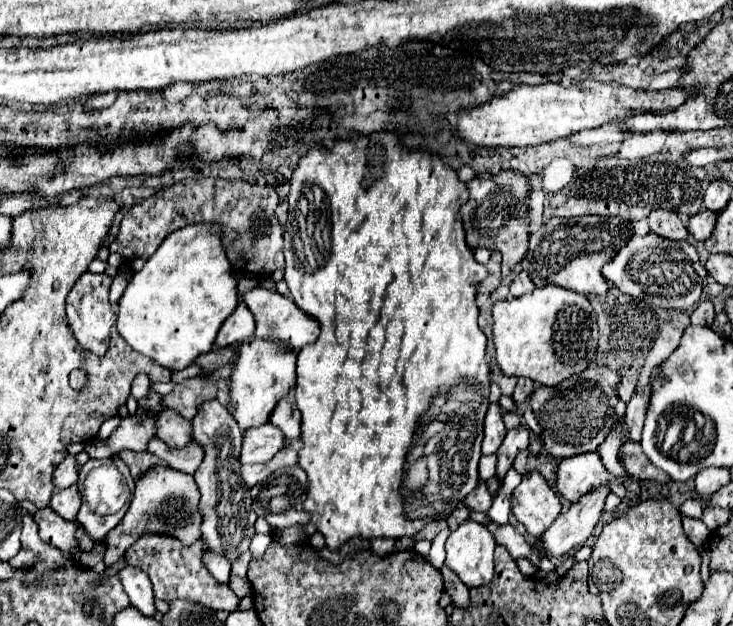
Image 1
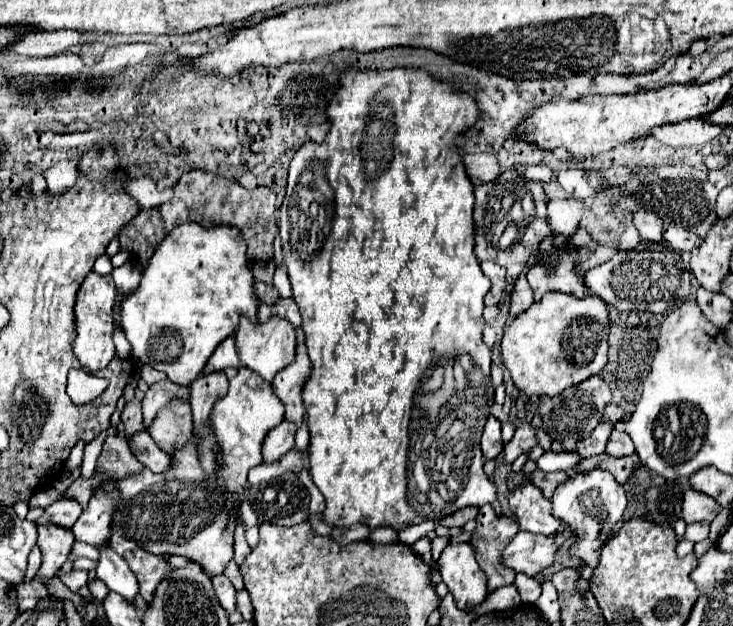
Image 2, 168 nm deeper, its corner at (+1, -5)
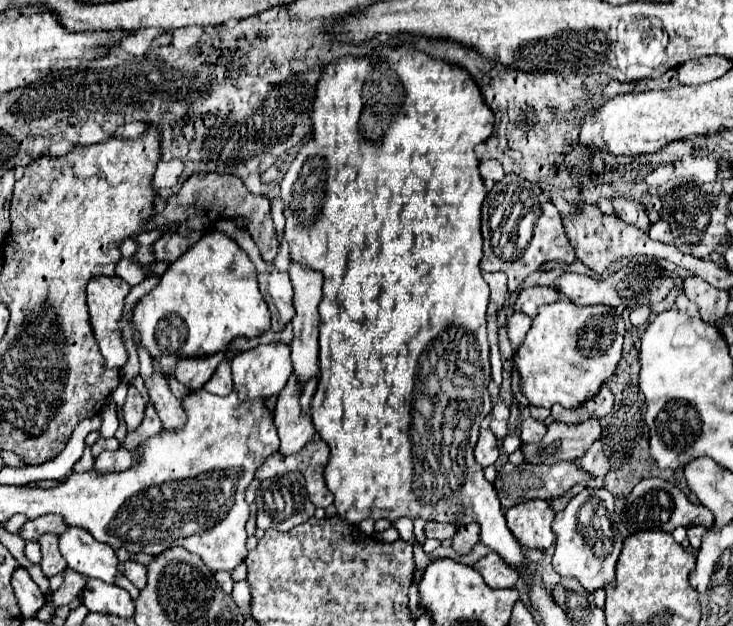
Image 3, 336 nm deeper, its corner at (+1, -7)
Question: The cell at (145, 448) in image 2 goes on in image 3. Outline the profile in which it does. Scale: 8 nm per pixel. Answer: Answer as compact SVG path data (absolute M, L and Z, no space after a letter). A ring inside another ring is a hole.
M119 447L117 451L103 451L94 458L94 469L107 473L107 471L123 471L131 465L137 465L141 459L141 453L137 449L129 451L125 447Z

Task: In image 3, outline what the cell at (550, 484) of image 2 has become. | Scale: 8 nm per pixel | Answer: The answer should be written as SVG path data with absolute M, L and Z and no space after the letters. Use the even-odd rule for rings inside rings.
M579 483L579 485L575 485L575 487L571 487L565 495L561 495L561 497L557 497L557 499L549 499L551 509L553 509L555 513L561 513L561 511L565 509L565 505L567 505L579 491L583 491L583 489L585 489L585 483Z

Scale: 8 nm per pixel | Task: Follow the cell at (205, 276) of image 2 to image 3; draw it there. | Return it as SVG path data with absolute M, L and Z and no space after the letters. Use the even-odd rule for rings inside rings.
M211 231L205 233L197 243L193 243L177 261L169 263L167 271L161 275L155 289L151 289L147 295L139 299L139 303L133 309L133 323L141 337L141 347L151 355L155 367L165 371L165 377L169 379L171 393L179 399L185 399L189 395L189 389L181 383L177 383L177 377L173 375L173 367L181 359L193 359L193 357L209 357L219 351L225 351L231 339L235 337L259 337L271 327L271 317L265 299L259 293L257 283L257 271L251 263L249 255L225 233Z

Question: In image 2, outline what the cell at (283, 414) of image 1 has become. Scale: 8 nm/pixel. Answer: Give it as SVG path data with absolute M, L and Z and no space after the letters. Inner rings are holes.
M297 327L295 331L297 331L297 357L295 357L295 363L291 363L287 369L277 373L277 377L273 381L273 393L285 405L285 419L297 423L297 427L299 427L301 421L303 421L303 415L305 415L301 389L309 379L311 361L309 361L309 355L307 355L303 329Z

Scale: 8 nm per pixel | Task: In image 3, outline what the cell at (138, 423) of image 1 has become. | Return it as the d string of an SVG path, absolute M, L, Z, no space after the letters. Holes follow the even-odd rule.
M129 387L129 393L125 399L125 405L121 407L121 413L123 413L127 429L135 431L145 413L145 399L139 395L139 391L135 387Z

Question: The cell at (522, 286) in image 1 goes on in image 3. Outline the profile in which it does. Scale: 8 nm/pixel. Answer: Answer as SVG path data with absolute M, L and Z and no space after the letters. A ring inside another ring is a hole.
M515 311L507 319L507 333L509 333L509 339L511 339L513 347L521 345L521 341L525 339L529 327L531 327L531 319L529 319L529 315L521 315L521 311Z

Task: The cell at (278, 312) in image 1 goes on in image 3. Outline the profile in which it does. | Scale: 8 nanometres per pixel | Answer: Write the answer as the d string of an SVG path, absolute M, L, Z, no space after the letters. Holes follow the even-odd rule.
M271 343L271 345L257 345L249 351L241 351L233 357L233 381L235 381L235 389L239 391L241 399L249 397L271 397L271 395L277 395L287 379L291 377L293 373L293 367L291 367L291 357L289 357L289 345L285 343Z

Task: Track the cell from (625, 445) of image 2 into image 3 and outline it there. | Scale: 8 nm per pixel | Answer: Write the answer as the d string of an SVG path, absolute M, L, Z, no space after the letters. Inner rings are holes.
M597 439L597 441L591 445L591 449L589 449L583 457L579 457L579 459L575 459L575 461L577 461L587 473L591 473L593 477L599 477L599 479L605 477L605 473L609 471L611 463L613 463L613 459L607 455L601 439Z

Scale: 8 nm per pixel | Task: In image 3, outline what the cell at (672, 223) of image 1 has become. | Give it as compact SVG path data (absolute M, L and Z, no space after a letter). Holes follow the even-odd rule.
M613 199L613 207L621 215L621 221L625 221L627 225L633 225L633 227L645 231L645 233L649 231L651 221L649 221L647 211L641 203L631 201L631 199Z

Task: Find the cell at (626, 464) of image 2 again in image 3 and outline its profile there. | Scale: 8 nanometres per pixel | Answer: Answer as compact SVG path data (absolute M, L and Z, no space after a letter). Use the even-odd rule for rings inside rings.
M575 461L553 463L553 465L531 465L531 463L513 465L513 463L505 463L493 485L495 485L497 493L499 493L503 509L509 509L509 507L513 507L513 505L517 505L517 503L521 503L525 499L537 499L537 497L539 499L551 499L551 497L559 497L569 487L573 487L577 483L587 483L589 487L601 487L603 485L593 475L583 471Z

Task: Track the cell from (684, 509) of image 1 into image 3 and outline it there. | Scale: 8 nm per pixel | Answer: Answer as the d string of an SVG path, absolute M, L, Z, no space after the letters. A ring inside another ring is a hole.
M701 525L687 529L687 537L689 537L689 543L691 543L693 549L699 549L703 535L705 535L705 527L701 527Z

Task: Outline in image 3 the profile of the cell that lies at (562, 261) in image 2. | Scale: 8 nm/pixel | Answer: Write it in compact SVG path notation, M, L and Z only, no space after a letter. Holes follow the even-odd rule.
M533 285L533 287L523 287L519 293L519 299L515 303L515 311L527 313L529 317L537 315L537 309L545 303L555 303L559 301L561 293L555 287L543 287L543 285Z

